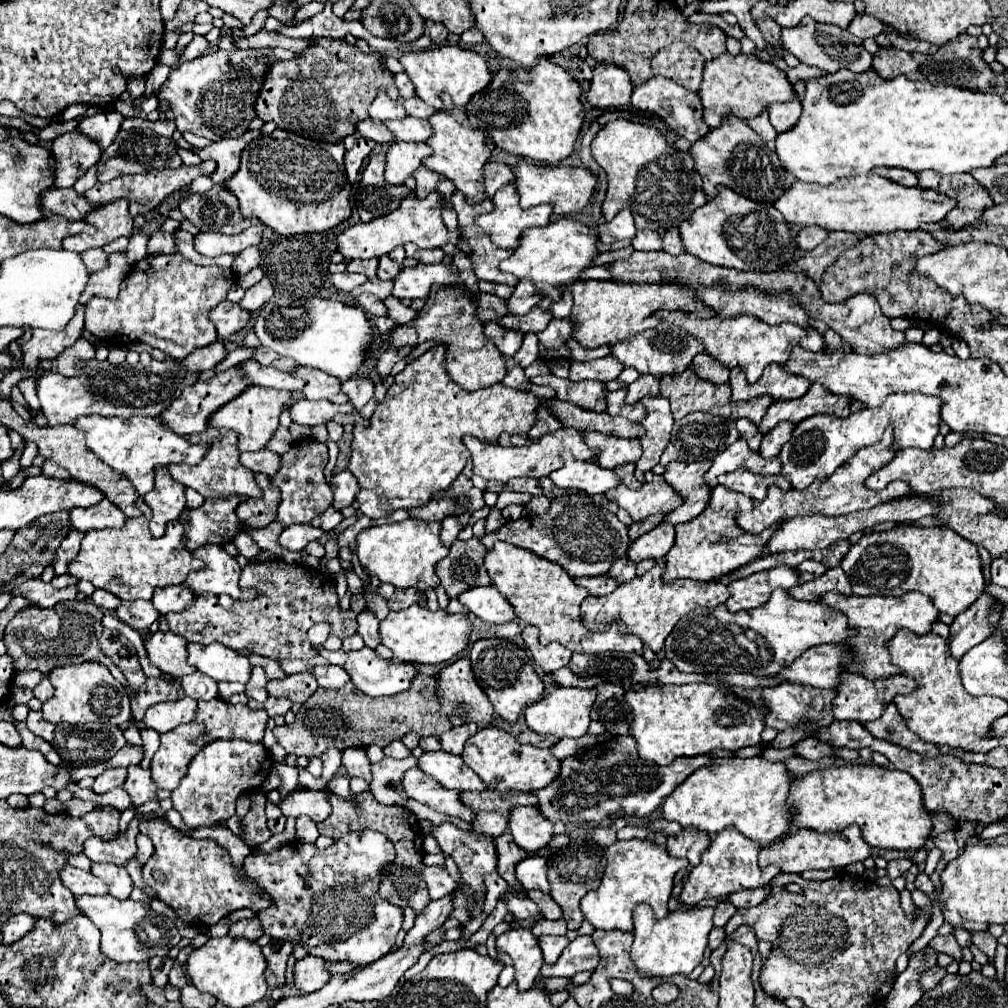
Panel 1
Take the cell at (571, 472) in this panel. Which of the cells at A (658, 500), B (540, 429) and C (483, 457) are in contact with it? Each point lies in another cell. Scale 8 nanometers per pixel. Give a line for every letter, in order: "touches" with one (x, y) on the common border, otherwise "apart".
A: touches (613, 487)
B: apart
C: touches (581, 459)

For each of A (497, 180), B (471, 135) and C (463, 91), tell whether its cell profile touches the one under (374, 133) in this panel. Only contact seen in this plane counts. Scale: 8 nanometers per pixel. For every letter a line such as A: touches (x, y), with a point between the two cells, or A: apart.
A: apart
B: apart
C: apart

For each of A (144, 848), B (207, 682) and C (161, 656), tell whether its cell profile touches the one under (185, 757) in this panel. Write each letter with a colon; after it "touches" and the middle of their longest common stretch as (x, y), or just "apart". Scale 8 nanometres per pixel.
A: apart
B: touches (207, 700)
C: apart

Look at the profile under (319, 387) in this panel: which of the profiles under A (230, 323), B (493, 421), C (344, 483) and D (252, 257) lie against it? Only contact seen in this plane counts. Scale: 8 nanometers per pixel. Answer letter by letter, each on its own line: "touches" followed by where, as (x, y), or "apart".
A: apart
B: apart
C: apart
D: apart

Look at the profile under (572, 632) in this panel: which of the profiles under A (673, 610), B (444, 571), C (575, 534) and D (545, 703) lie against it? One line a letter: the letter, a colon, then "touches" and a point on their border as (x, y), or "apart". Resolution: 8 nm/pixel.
A: touches (627, 633)
B: touches (487, 569)
C: touches (545, 558)
D: apart

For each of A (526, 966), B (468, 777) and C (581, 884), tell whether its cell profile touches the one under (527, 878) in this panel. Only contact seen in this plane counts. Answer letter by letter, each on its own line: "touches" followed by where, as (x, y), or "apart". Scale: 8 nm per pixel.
A: apart
B: apart
C: touches (547, 877)

